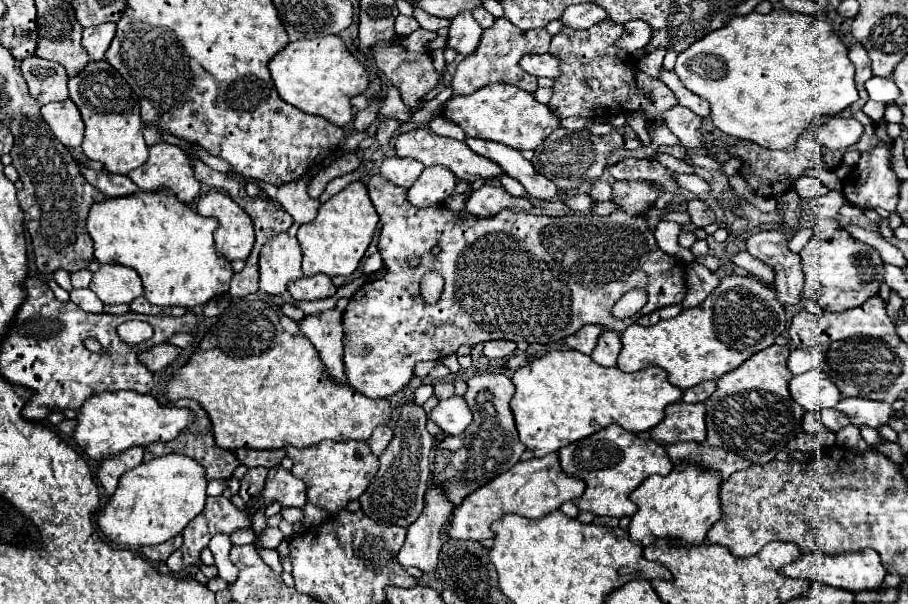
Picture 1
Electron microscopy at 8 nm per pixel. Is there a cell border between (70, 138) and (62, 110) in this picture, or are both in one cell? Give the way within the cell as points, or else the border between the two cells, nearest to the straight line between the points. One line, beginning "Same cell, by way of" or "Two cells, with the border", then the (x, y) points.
Same cell, by way of (63, 124)

